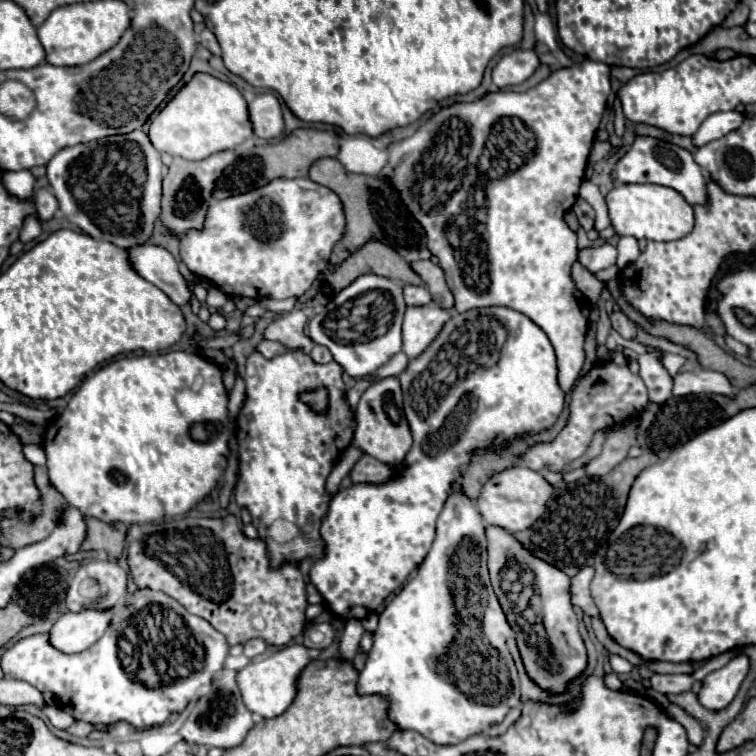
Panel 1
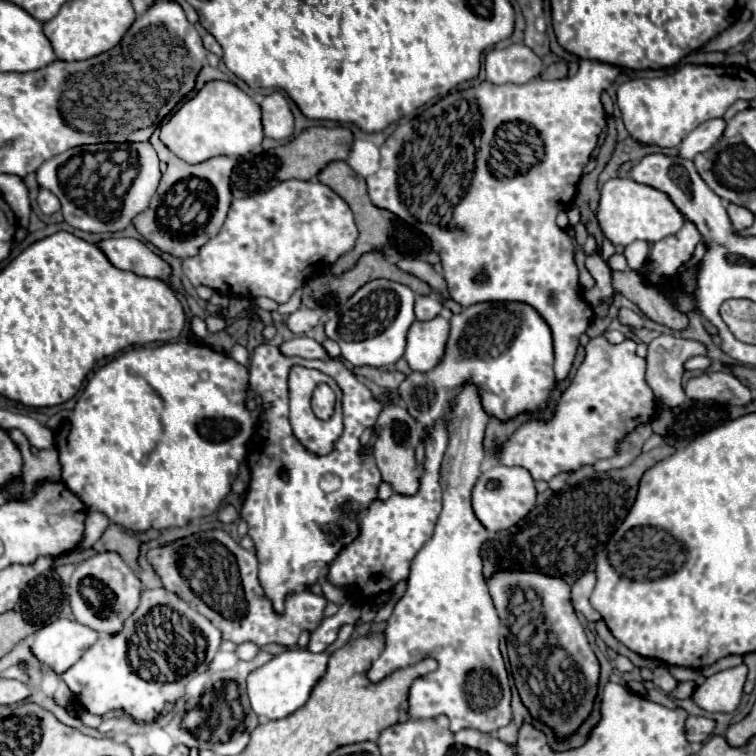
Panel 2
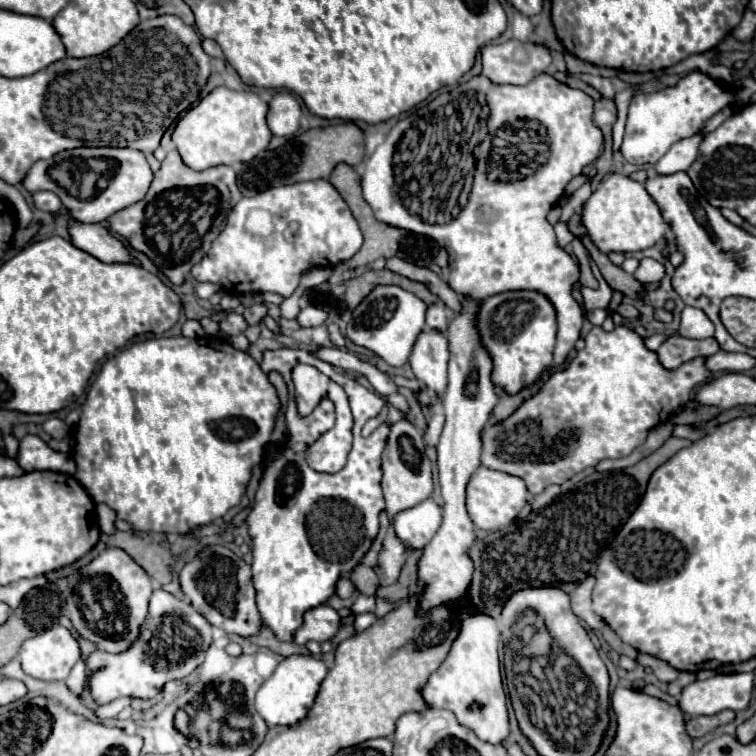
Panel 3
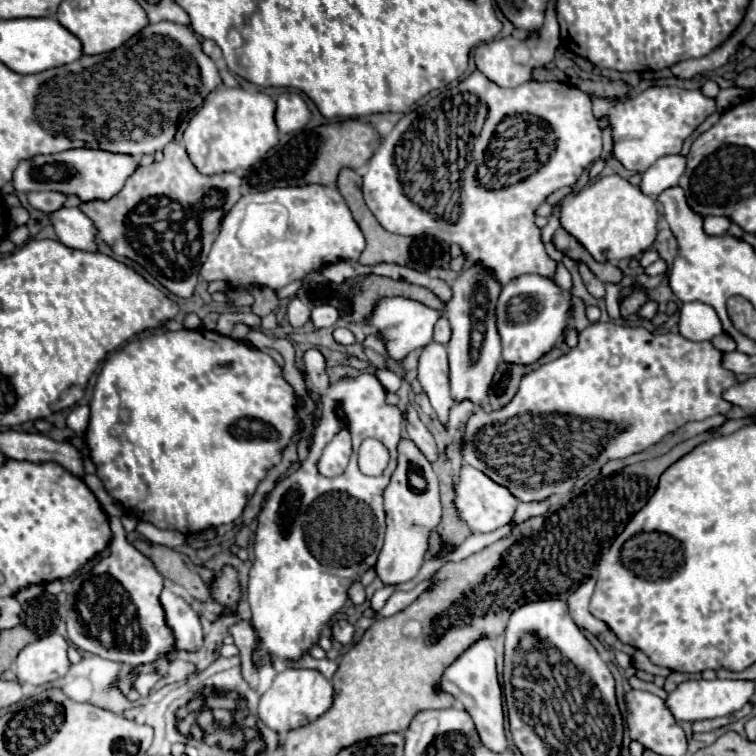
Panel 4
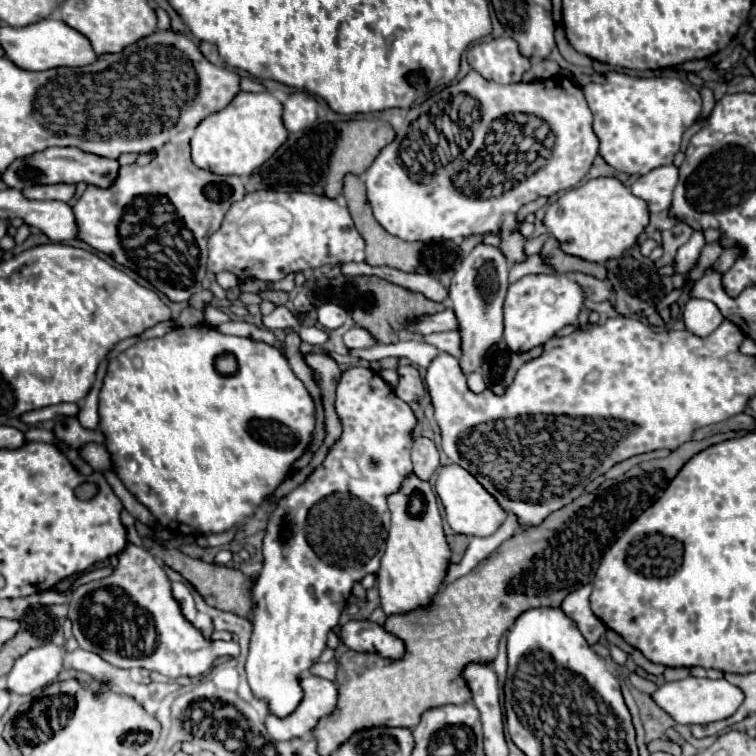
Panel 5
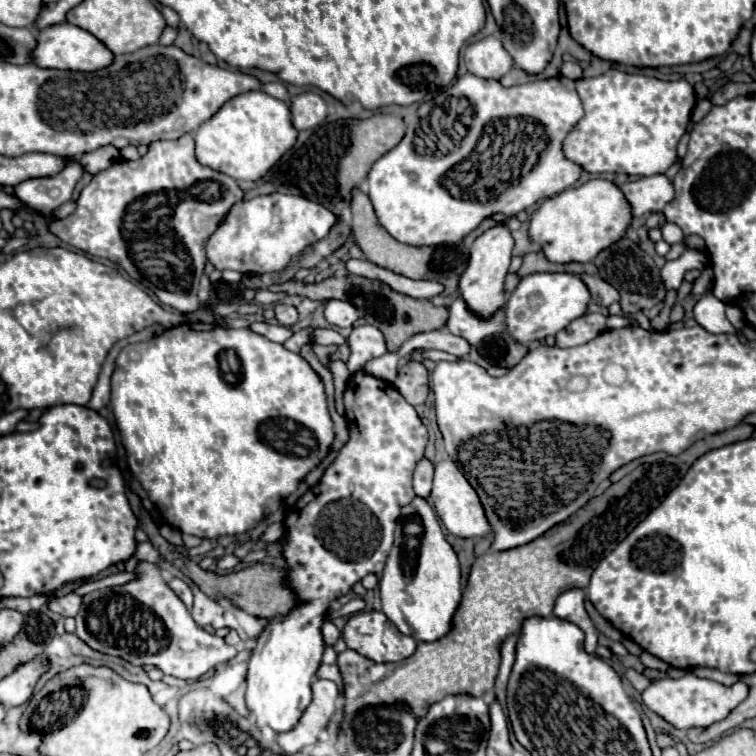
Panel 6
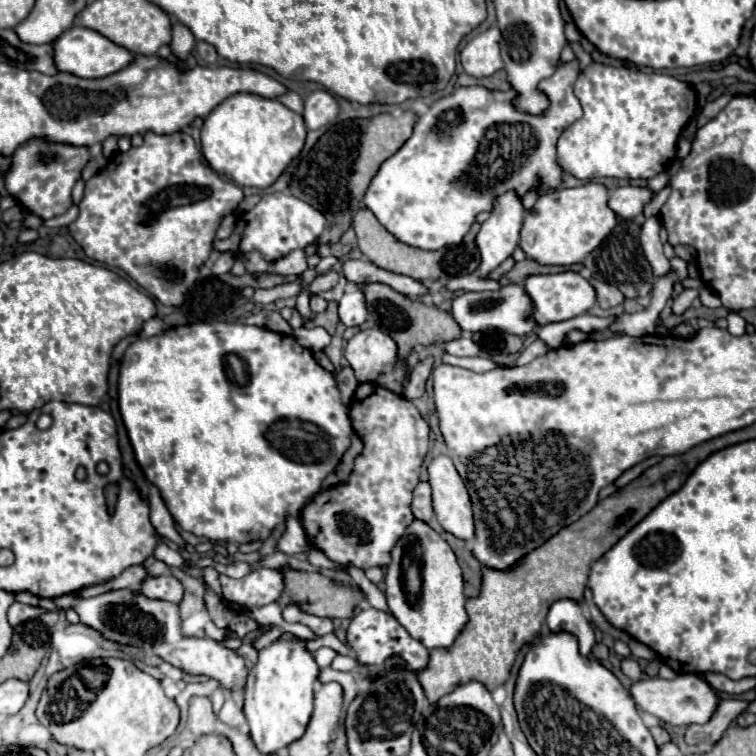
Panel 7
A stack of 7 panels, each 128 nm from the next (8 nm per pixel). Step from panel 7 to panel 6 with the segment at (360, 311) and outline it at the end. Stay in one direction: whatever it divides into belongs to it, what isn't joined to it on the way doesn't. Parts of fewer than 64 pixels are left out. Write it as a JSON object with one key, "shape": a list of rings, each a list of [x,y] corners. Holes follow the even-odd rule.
{"shape":[[[328,300],[324,308],[324,318],[338,328],[350,328],[358,320],[358,310],[354,304],[344,300]]]}

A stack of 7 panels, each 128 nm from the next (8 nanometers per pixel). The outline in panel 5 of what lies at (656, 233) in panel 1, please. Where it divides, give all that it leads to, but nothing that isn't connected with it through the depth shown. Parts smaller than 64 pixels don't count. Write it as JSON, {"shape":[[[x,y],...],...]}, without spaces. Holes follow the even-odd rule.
{"shape":[[[596,178],[564,192],[554,204],[550,204],[544,224],[566,254],[604,264],[616,256],[624,256],[624,252],[638,244],[638,236],[650,224],[650,212],[648,204],[638,196],[632,196],[620,180]]]}

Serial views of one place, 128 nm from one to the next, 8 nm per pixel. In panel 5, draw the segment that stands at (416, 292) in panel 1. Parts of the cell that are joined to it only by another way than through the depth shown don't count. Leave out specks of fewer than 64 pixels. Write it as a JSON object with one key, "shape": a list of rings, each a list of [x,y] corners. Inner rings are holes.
{"shape":[[[456,330],[452,332],[438,332],[424,336],[424,340],[432,346],[436,346],[440,352],[448,352],[452,356],[460,356],[460,334]]]}

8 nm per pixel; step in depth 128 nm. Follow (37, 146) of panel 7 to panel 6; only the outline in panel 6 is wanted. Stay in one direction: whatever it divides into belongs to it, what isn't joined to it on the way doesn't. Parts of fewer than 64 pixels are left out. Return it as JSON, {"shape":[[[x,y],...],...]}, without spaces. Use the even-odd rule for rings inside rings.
{"shape":[[[70,158],[68,166],[52,178],[25,180],[13,188],[14,193],[30,208],[48,214],[72,198],[74,186],[84,170]]]}

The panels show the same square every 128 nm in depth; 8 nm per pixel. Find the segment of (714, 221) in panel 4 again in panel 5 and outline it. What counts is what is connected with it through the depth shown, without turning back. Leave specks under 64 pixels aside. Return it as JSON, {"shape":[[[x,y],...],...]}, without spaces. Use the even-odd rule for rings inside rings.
{"shape":[[[694,230],[692,238],[676,254],[676,260],[674,260],[676,262],[676,272],[680,272],[680,274],[688,272],[694,266],[694,262],[698,260],[698,254],[700,254],[704,244],[706,244],[704,232],[702,230]]]}

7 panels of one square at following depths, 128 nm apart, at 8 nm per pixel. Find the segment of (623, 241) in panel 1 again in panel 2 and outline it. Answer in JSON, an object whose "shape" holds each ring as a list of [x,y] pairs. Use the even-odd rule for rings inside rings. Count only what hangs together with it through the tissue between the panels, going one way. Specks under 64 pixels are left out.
{"shape":[[[632,242],[624,248],[624,256],[626,256],[626,262],[628,262],[630,270],[638,272],[648,258],[648,244],[646,242]]]}

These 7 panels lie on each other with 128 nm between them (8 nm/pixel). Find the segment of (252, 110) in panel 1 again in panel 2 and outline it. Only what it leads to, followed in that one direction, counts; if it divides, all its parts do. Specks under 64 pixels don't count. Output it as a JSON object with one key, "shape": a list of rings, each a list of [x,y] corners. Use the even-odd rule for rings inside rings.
{"shape":[[[280,92],[268,94],[260,102],[260,108],[262,108],[262,126],[266,138],[282,140],[294,132],[294,116],[290,112],[286,98]]]}

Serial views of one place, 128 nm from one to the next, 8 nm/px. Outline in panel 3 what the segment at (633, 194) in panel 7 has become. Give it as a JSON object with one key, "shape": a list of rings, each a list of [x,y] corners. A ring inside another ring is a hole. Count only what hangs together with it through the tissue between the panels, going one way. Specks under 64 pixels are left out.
{"shape":[[[696,132],[690,138],[684,138],[680,142],[676,142],[654,166],[654,170],[658,174],[674,174],[680,170],[688,170],[690,164],[696,160],[698,156],[698,148],[700,148],[700,140],[704,140],[706,134]]]}

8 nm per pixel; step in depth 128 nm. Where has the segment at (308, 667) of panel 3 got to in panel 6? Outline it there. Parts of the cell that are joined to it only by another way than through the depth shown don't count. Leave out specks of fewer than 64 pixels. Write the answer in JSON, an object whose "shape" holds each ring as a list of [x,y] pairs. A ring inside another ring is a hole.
{"shape":[[[316,680],[312,684],[312,702],[304,710],[304,716],[298,720],[296,728],[292,732],[278,732],[276,742],[278,746],[294,754],[306,744],[314,744],[318,738],[318,732],[328,724],[330,716],[336,712],[336,698],[338,698],[338,686],[330,680]]]}

